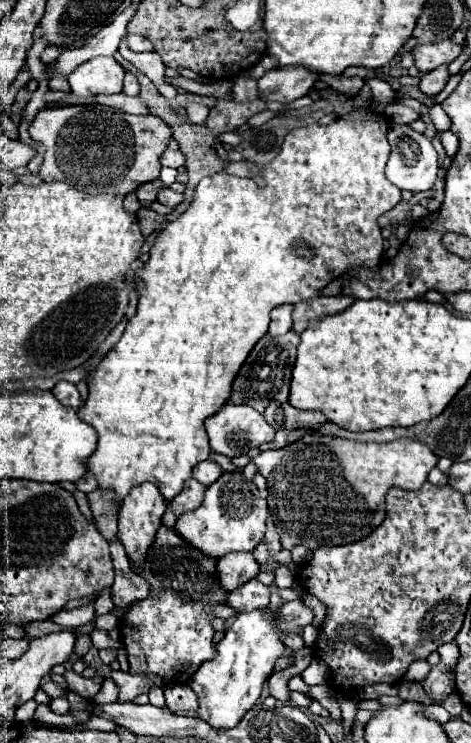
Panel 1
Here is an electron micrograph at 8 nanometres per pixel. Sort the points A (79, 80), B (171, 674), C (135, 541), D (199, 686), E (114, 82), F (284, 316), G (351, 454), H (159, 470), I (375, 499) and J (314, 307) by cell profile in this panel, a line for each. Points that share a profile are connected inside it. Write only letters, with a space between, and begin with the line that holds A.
A E
B
C
D
F
G I
H
J

